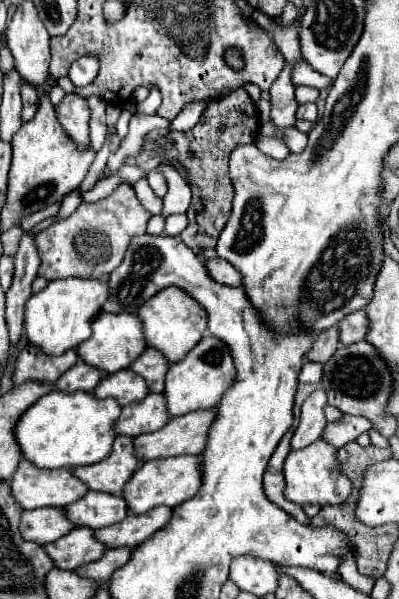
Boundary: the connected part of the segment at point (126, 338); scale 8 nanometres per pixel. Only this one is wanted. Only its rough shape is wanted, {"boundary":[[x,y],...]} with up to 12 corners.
{"boundary":[[100,312],[80,360],[112,374],[144,352],[136,314]]}

